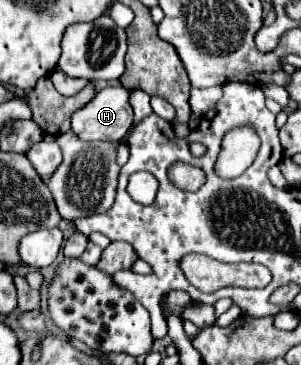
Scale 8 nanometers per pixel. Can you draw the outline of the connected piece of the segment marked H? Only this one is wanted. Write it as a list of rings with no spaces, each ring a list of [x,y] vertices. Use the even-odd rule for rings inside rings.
[[[106,86],[84,108],[72,114],[72,130],[86,142],[118,142],[130,128],[132,114],[130,90],[124,86]]]

